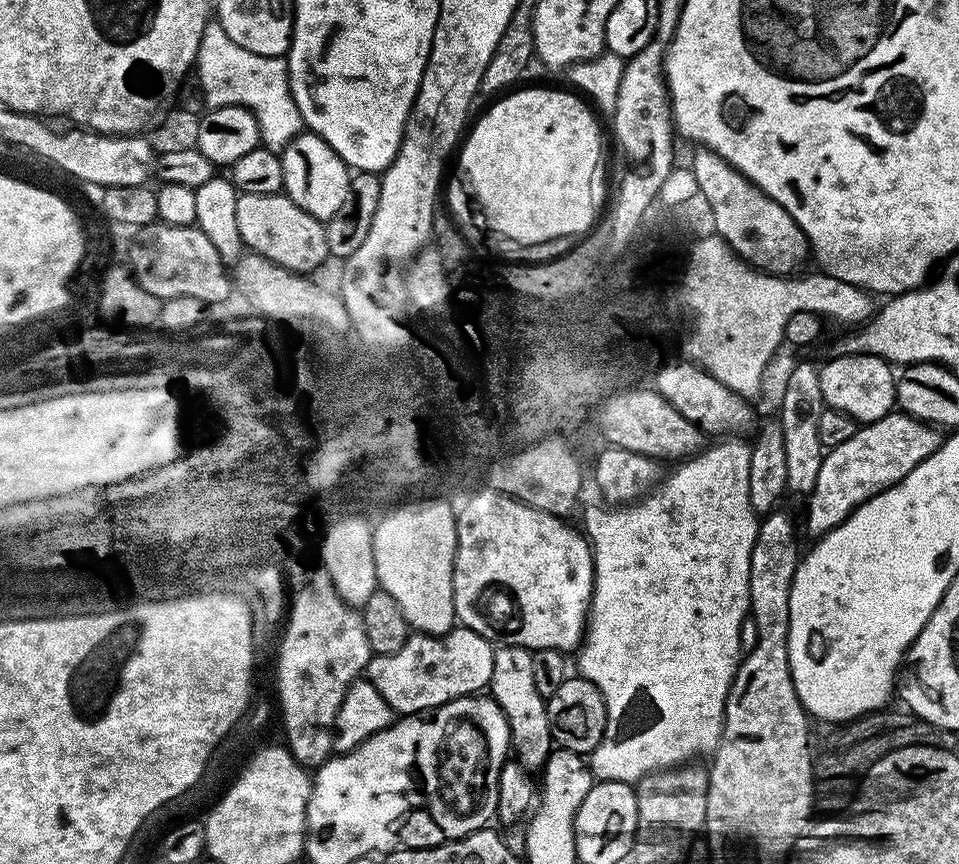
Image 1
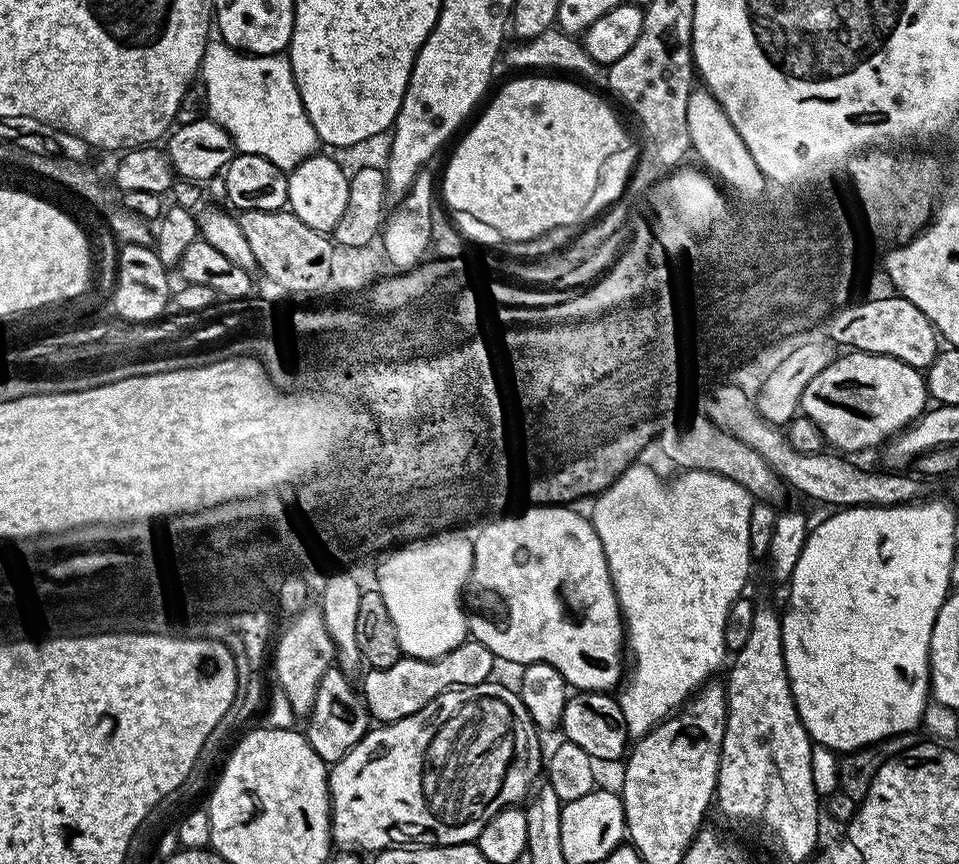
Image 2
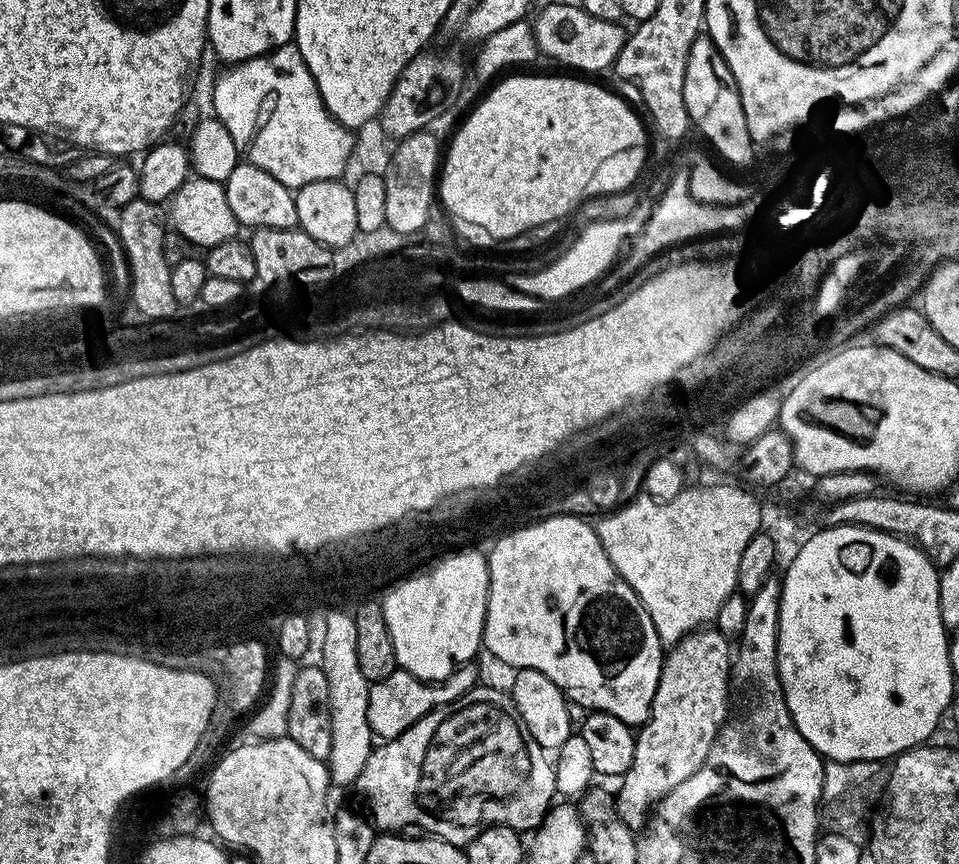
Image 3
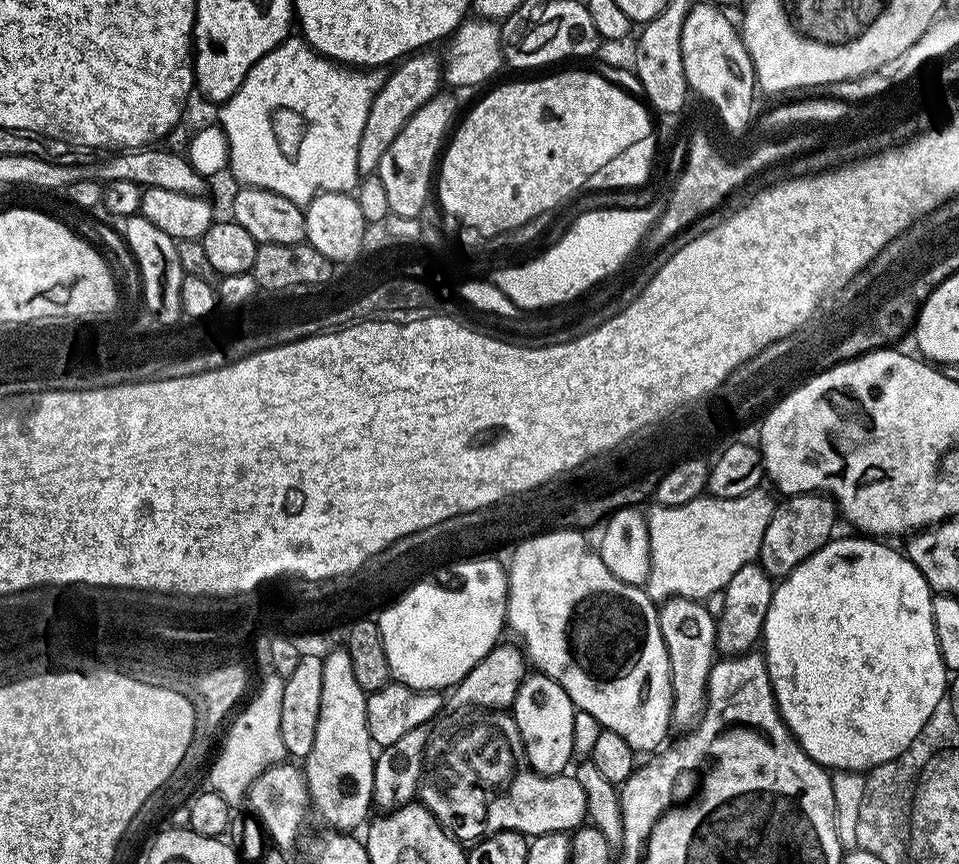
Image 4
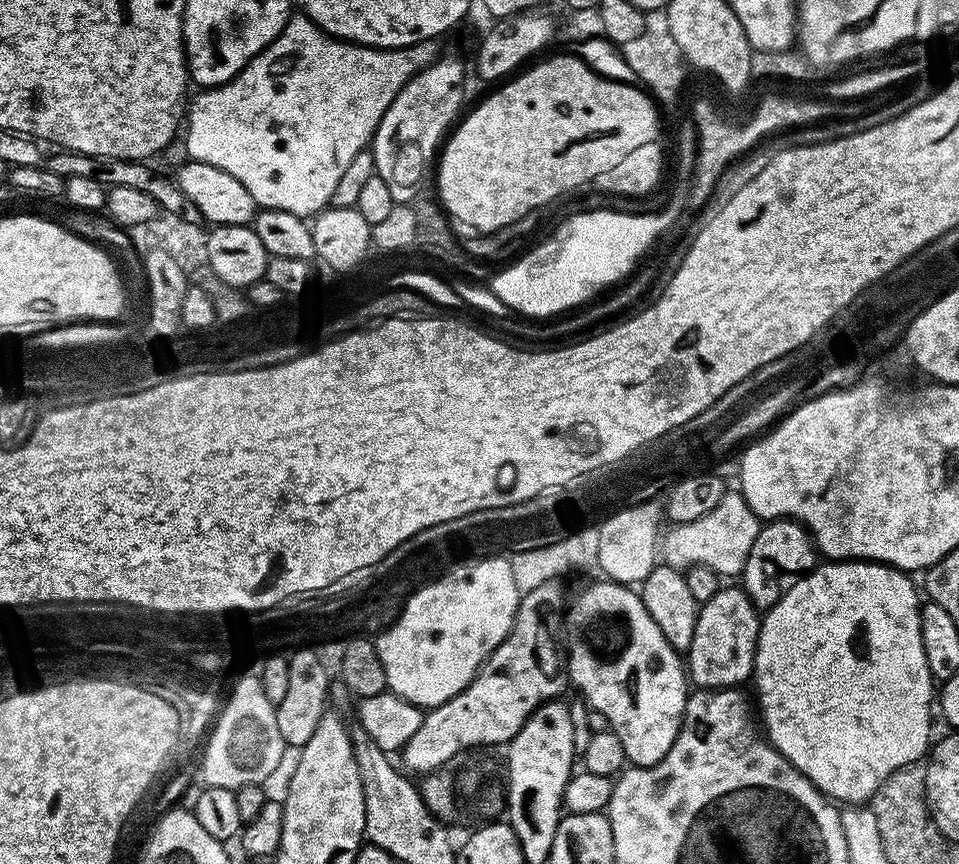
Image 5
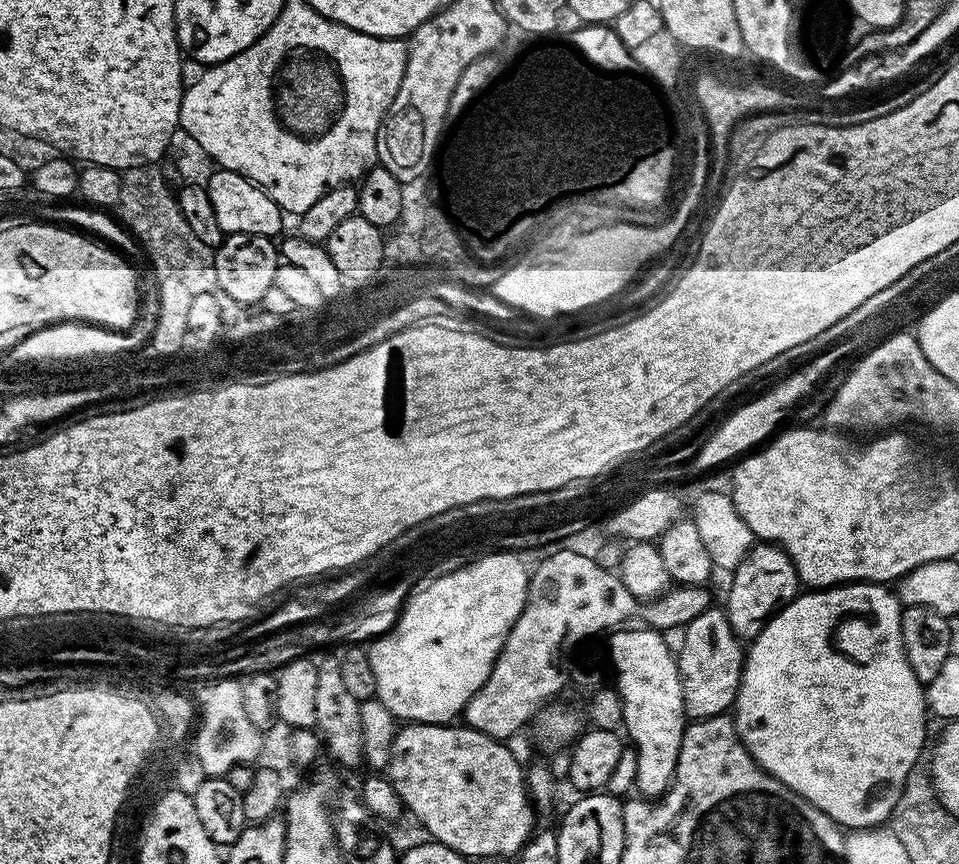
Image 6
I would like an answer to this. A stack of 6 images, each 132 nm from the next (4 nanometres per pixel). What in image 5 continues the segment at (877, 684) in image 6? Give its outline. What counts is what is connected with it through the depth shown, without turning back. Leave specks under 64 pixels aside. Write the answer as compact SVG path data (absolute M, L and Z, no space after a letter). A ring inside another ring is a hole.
M867 560L824 562L813 568L811 572L801 575L796 584L790 586L788 593L773 608L767 609L760 625L760 637L756 643L754 681L756 680L756 692L760 695L758 712L762 717L762 728L766 733L766 739L819 792L824 793L829 800L844 806L860 806L871 801L882 786L882 782L886 782L886 778L894 774L894 770L907 764L917 763L930 748L928 735L932 732L932 712L934 716L934 681L926 666L926 650L922 650L920 629L922 600L921 597L916 597L916 588L908 580L911 579L900 569L890 568L887 564Z

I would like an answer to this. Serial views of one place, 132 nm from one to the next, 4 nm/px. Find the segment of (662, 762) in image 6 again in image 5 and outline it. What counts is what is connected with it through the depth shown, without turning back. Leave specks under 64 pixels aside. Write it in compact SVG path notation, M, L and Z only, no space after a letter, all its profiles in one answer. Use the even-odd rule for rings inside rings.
M600 578L597 584L586 585L573 598L572 609L568 612L566 675L571 687L581 692L577 693L583 697L589 709L604 715L610 731L618 734L618 742L622 742L629 765L649 768L666 758L670 746L674 746L674 738L684 717L690 684L686 679L681 653L666 642L662 630L658 630L658 622L650 618L650 610L646 610L639 591L627 584Z

